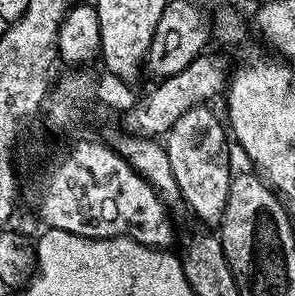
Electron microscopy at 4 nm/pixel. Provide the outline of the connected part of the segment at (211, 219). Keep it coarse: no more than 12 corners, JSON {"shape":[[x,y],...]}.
{"shape":[[206,104],[165,134],[173,179],[218,226],[233,176],[229,133]]}

